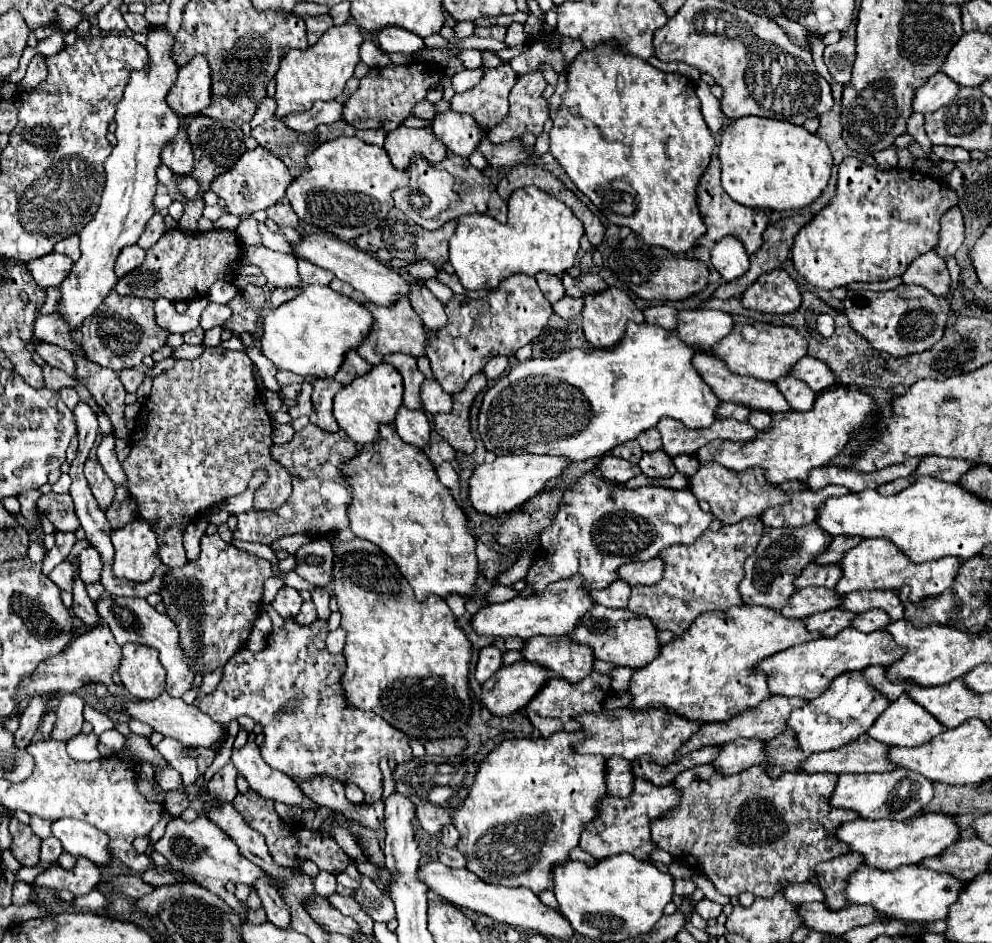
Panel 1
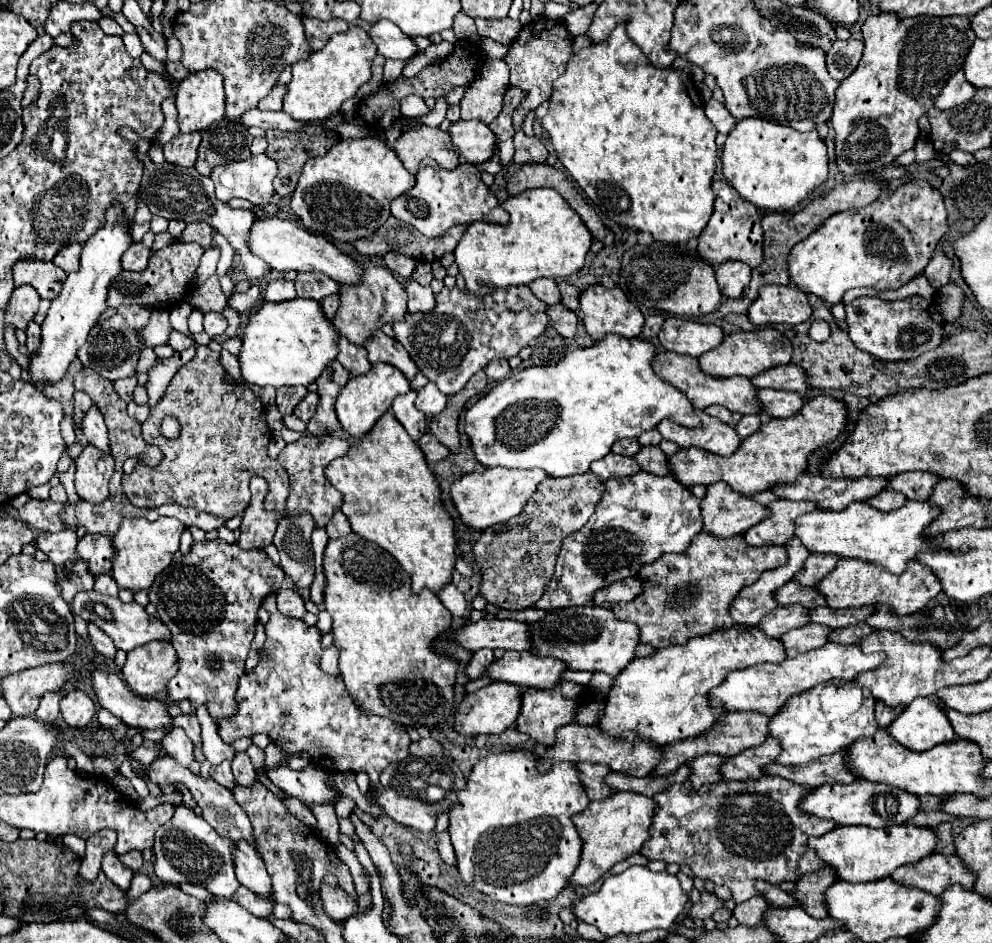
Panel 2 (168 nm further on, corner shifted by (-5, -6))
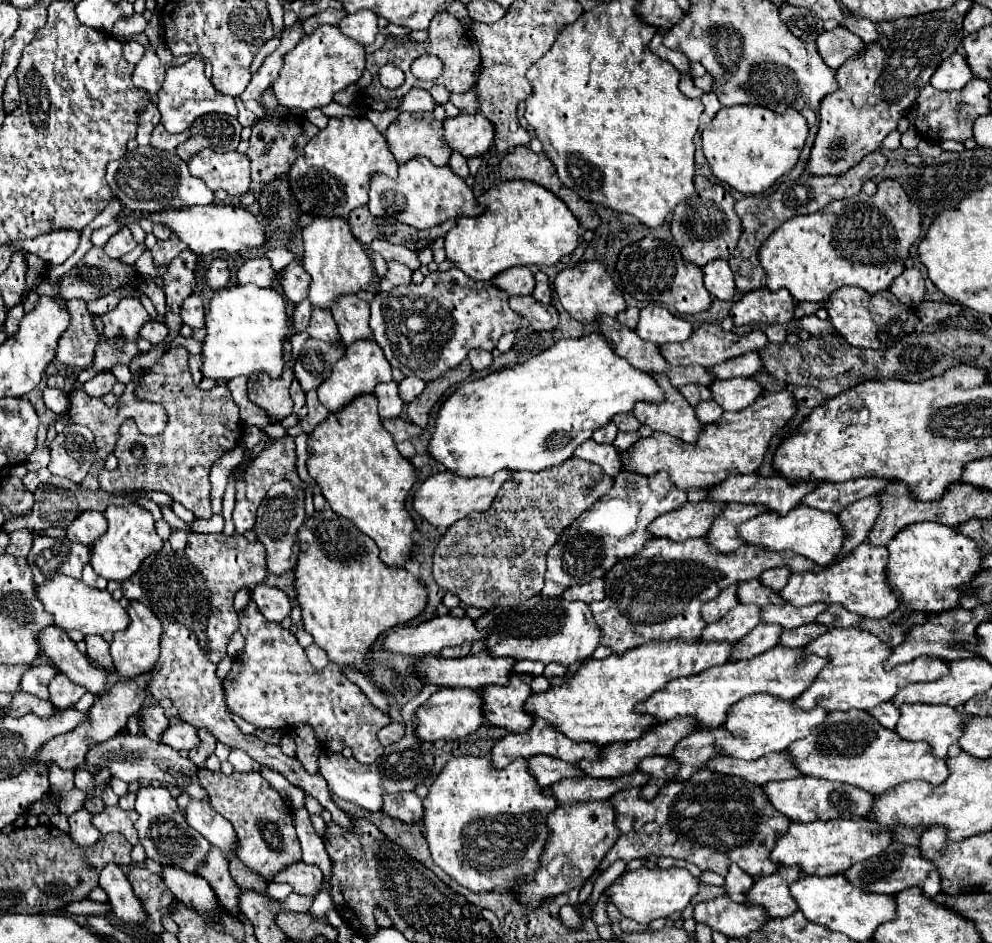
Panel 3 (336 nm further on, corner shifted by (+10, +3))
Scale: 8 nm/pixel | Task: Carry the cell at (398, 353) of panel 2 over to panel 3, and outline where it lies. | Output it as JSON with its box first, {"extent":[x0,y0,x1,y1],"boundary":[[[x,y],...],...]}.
{"extent":[333,295,373,345],"boundary":[[[349,295],[333,307],[333,319],[339,327],[339,335],[345,345],[351,345],[359,339],[373,339],[373,331],[369,327],[369,303]]]}

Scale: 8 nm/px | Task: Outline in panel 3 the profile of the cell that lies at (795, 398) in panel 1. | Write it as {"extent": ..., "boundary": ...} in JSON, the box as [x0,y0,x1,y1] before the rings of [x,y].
{"extent":[711,377,763,411],"boundary":[[[735,377],[713,383],[711,393],[725,411],[743,411],[749,407],[749,403],[753,405],[753,401],[757,401],[757,397],[763,393],[763,385],[755,379]]]}

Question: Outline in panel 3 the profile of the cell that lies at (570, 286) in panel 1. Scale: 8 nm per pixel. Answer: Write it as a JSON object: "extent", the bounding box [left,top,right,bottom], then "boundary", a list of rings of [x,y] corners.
{"extent":[533,273,551,303],"boundary":[[[537,273],[535,275],[537,279],[537,285],[535,285],[535,291],[533,291],[533,297],[541,303],[551,303],[551,287],[549,287],[549,279],[545,273]]]}

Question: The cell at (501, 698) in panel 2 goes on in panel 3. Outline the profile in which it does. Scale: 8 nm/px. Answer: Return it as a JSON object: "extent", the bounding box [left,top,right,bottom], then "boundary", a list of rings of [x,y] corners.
{"extent":[417,687,483,741],"boundary":[[[455,687],[455,689],[441,689],[431,695],[431,699],[417,709],[417,737],[421,741],[455,741],[461,739],[469,733],[475,733],[483,721],[483,695],[479,689],[469,689],[469,687]]]}

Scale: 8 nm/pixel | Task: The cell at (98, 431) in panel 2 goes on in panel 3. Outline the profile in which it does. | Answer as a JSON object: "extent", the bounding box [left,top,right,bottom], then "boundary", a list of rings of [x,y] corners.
{"extent":[43,389,69,417],"boundary":[[[45,389],[43,391],[43,401],[45,401],[45,405],[55,413],[55,415],[59,415],[59,417],[69,417],[69,397],[67,397],[67,393],[63,393],[63,391],[59,391],[59,389]]]}

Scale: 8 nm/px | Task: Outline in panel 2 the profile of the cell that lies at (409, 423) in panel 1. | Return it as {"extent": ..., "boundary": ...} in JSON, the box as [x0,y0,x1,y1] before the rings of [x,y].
{"extent":[392,390,426,440],"boundary":[[[410,390],[408,394],[396,396],[396,400],[392,402],[392,412],[400,420],[400,424],[406,428],[410,438],[418,440],[426,430],[426,416],[414,406],[414,400],[416,400],[414,390]]]}

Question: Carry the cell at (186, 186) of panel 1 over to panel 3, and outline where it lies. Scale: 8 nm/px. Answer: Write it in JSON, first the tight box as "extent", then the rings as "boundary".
{"extent":[107,145,217,215],"boundary":[[[151,145],[127,151],[121,159],[109,163],[107,183],[123,205],[127,205],[131,211],[147,215],[167,211],[169,207],[193,207],[217,203],[215,193],[205,185],[205,181],[189,173],[187,163],[181,161],[177,153],[153,149]]]}

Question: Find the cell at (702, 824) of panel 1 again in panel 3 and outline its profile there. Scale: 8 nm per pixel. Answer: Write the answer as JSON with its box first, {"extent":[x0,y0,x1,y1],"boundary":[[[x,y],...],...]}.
{"extent":[601,769,791,877],"boundary":[[[709,769],[693,773],[689,781],[671,783],[651,801],[641,797],[639,787],[629,787],[613,795],[611,803],[617,813],[621,837],[601,861],[601,871],[617,859],[631,861],[635,857],[655,855],[685,859],[701,871],[713,871],[723,877],[731,863],[737,863],[749,875],[773,875],[779,863],[771,861],[771,849],[791,825],[769,803],[761,785]]]}

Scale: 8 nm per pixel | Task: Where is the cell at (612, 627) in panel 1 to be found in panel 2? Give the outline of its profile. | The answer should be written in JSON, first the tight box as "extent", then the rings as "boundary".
{"extent":[528,604,638,678],"boundary":[[[596,604],[552,610],[544,620],[530,622],[528,626],[532,654],[558,658],[570,670],[604,672],[612,678],[626,668],[626,664],[634,658],[634,648],[638,646],[638,626],[616,620],[612,610]]]}

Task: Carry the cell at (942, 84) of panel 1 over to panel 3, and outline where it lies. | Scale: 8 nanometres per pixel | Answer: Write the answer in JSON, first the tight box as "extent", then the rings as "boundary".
{"extent":[931,53,973,91],"boundary":[[[953,53],[933,73],[931,85],[937,91],[953,91],[953,89],[963,89],[971,79],[973,79],[973,73],[969,73],[969,67],[965,67],[963,55]]]}

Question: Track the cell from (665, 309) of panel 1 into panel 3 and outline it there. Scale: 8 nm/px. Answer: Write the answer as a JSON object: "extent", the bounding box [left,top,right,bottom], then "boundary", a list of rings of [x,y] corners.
{"extent":[617,307,639,329],"boundary":[[[627,307],[625,313],[621,313],[617,317],[617,321],[623,323],[625,327],[629,327],[629,329],[635,329],[637,327],[637,321],[639,321],[639,309],[637,307]]]}

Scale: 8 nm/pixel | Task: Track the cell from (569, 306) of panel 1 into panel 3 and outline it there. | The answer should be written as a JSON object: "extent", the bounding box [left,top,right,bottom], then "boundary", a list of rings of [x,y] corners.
{"extent":[509,297,559,331],"boundary":[[[511,297],[509,299],[513,311],[523,315],[535,331],[553,331],[559,323],[559,313],[555,305],[541,305],[535,297]]]}

